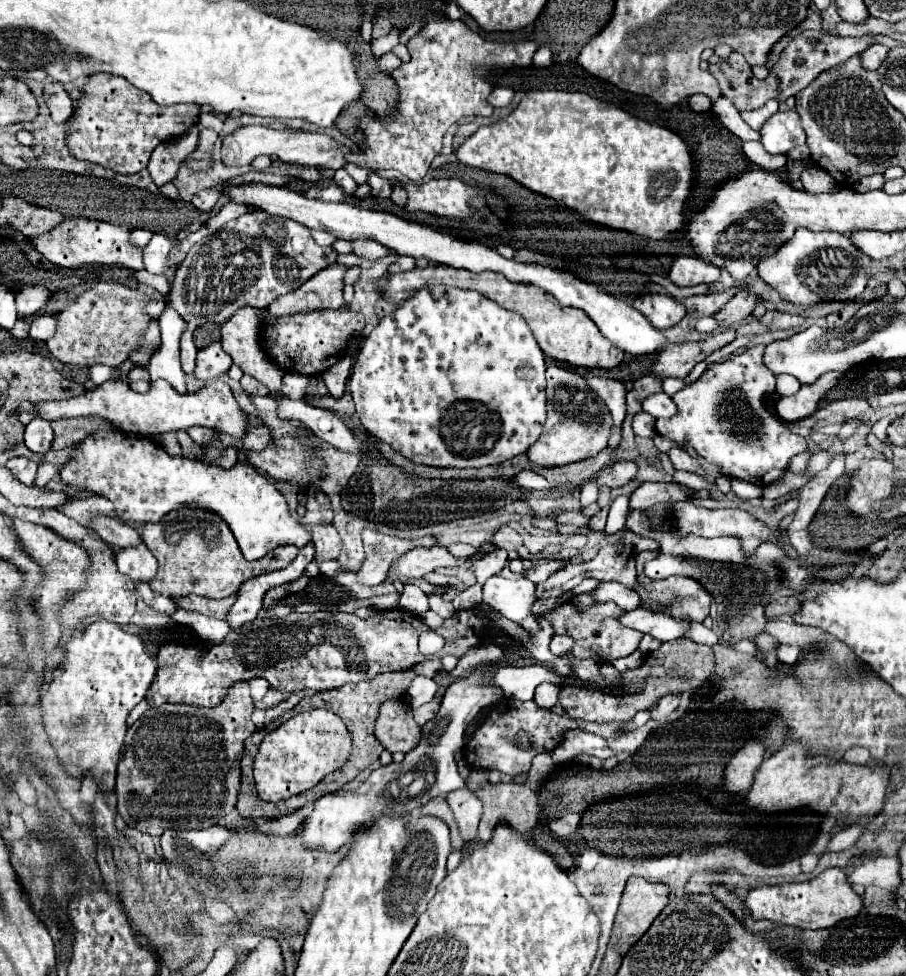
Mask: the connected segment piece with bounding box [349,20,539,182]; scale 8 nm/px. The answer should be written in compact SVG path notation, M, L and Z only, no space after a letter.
M459 20L429 22L417 36L407 42L411 60L391 72L399 90L397 112L393 116L365 116L357 130L363 134L363 148L351 152L349 160L369 170L399 170L411 182L421 182L431 168L433 158L441 152L445 130L461 116L491 116L493 106L487 102L493 86L481 72L507 68L511 64L529 66L537 52L535 42L487 42L471 32Z

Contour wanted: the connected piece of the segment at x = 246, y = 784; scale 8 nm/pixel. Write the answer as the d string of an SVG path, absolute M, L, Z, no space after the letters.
M265 728L257 730L245 744L245 756L241 760L241 792L239 792L239 800L237 800L237 810L241 816L279 816L273 814L273 804L271 802L263 802L257 798L255 792L255 780L253 780L253 762L255 762L255 754L259 748L259 742L265 736Z

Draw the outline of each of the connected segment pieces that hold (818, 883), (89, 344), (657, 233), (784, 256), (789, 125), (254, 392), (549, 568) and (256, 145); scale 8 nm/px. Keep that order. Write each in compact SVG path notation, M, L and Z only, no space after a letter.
M829 868L817 878L801 884L781 884L781 886L759 886L749 890L745 898L745 908L755 920L771 920L785 926L795 926L803 930L819 930L835 926L841 920L853 918L859 914L863 902L861 896L853 892L841 868Z
M99 282L89 292L81 294L73 304L69 304L59 318L57 332L47 340L49 352L65 364L75 364L89 368L93 364L119 366L125 362L135 348L141 344L151 318L145 314L145 306L151 302L147 288L131 290L123 284Z
M565 90L529 92L507 118L491 126L481 126L467 136L455 150L455 156L465 166L511 176L521 186L563 202L595 224L627 230L651 240L665 240L667 234L681 230L685 202L693 184L689 144L675 132L639 120L589 94Z
M801 228L789 242L785 242L785 246L781 246L781 250L777 250L777 254L771 254L769 258L761 260L757 266L757 272L761 280L765 280L771 288L775 288L781 294L783 300L801 304L801 306L813 306L819 302L841 302L847 298L859 298L867 288L869 266L871 266L871 260L863 252L859 252L847 236L829 232L829 230L811 232Z
M795 110L775 112L759 130L761 144L769 154L787 154L795 146L805 144L805 132Z
M243 376L243 378L241 378L241 386L243 386L243 390L251 396L267 396L270 392L265 384L257 382L257 380L251 378L251 376Z
M549 560L549 562L539 562L539 564L535 564L533 568L529 568L527 572L525 572L525 578L529 578L533 584L537 584L537 582L543 582L543 580L547 580L555 570L559 570L563 566L563 562L561 560Z
M241 126L227 134L223 138L221 154L223 154L223 164L227 166L247 166L251 160L259 154L267 156L277 156L279 160L287 164L301 164L301 166L325 166L325 168L338 170L343 168L348 162L345 156L351 152L349 146L343 142L335 140L333 136L325 132L305 132L305 130L273 130L269 126Z

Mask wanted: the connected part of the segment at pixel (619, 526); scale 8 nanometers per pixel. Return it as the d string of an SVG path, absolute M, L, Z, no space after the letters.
M617 496L617 498L613 500L611 512L609 512L609 518L607 518L607 526L605 526L605 534L617 534L619 530L623 530L625 518L627 518L627 514L629 514L627 502L629 502L627 496Z

